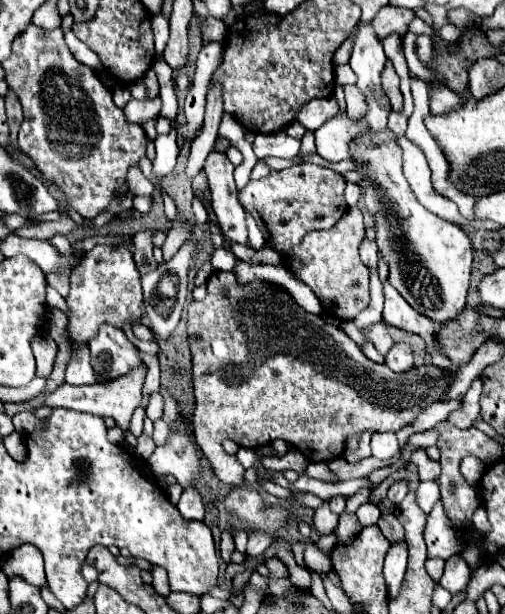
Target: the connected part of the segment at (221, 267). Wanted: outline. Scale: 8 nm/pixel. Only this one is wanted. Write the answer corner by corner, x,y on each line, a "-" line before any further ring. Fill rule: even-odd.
218,249
216,253
214,253
214,257
212,257
212,267
216,271
232,271
232,269
236,269
234,267
234,261
236,261
236,265
238,265
238,257
234,259
234,255
230,255
228,251
224,253
226,249
-
228,257
228,259
226,259

